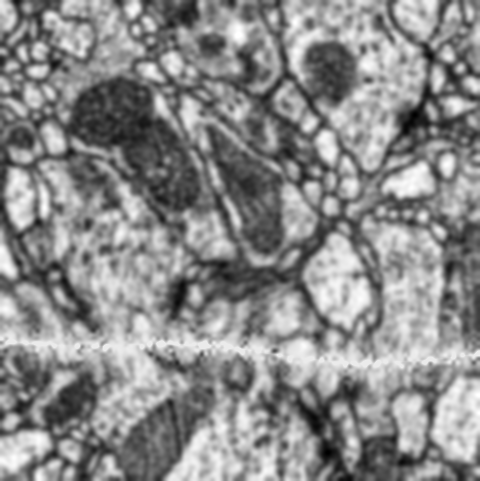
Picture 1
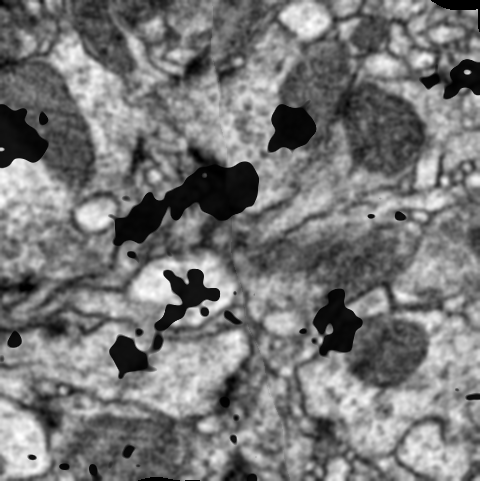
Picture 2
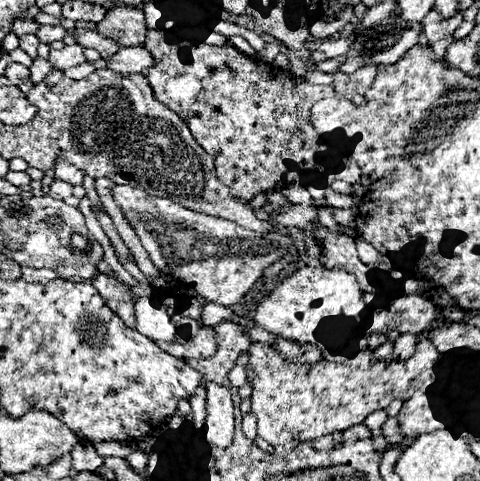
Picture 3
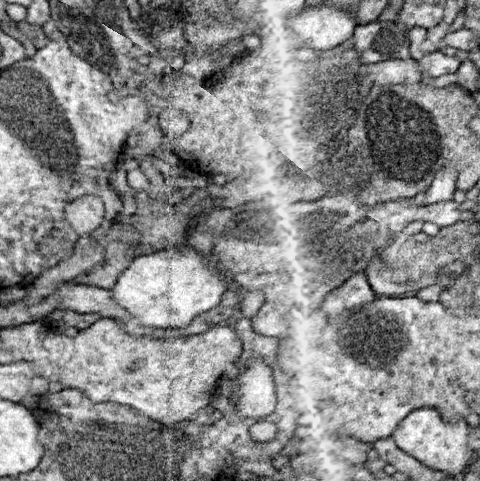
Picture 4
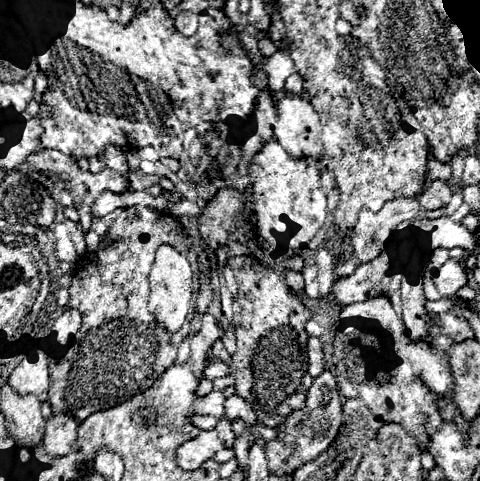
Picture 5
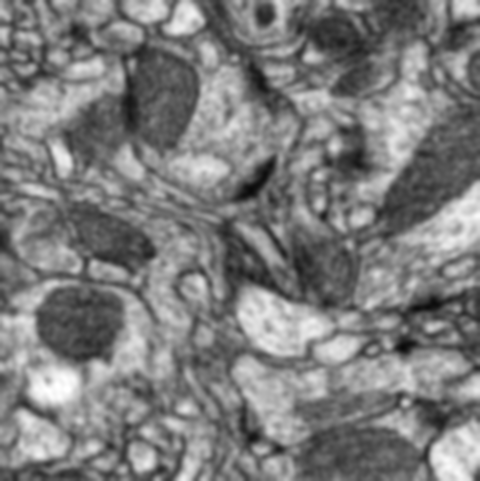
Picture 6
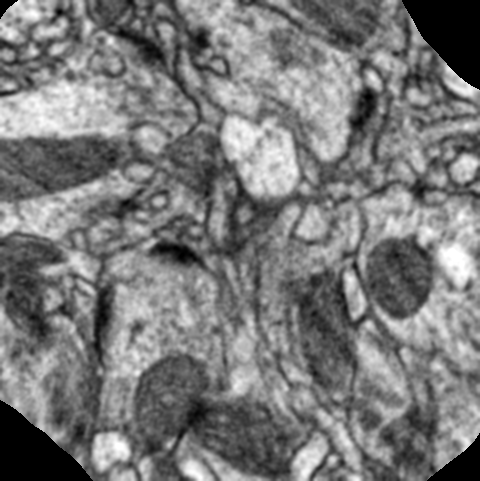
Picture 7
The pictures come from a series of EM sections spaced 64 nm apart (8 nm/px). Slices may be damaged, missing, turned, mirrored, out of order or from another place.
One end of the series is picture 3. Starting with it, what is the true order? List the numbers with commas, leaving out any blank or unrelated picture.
3, 1, 4, 2, 7, 6, 5

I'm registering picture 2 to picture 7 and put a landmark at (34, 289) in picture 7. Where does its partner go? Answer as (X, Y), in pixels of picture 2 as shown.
(137, 22)

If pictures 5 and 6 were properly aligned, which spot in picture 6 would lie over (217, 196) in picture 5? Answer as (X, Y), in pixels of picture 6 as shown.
(278, 249)

